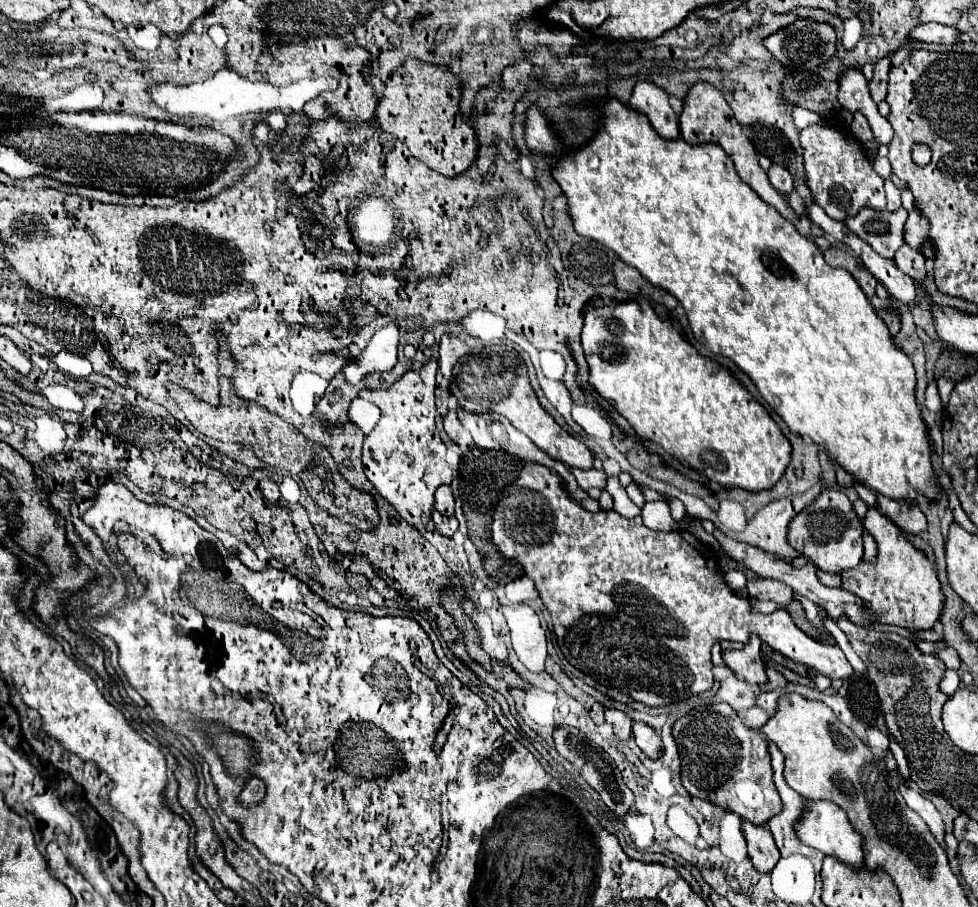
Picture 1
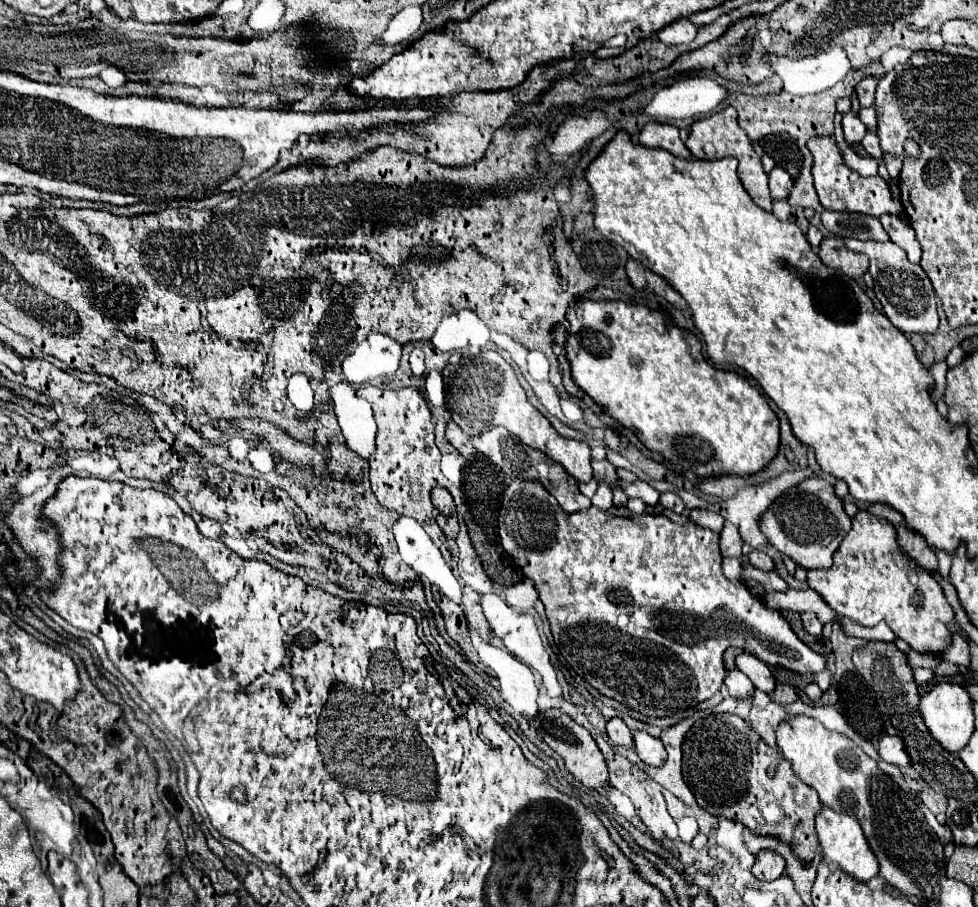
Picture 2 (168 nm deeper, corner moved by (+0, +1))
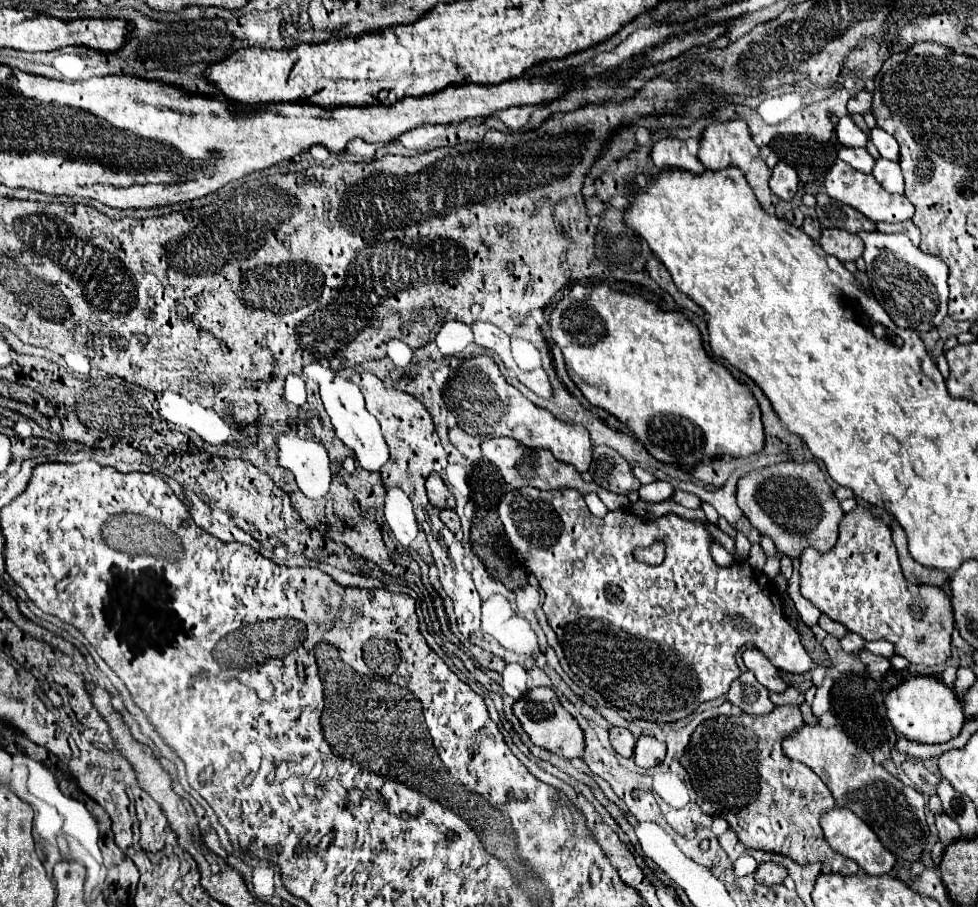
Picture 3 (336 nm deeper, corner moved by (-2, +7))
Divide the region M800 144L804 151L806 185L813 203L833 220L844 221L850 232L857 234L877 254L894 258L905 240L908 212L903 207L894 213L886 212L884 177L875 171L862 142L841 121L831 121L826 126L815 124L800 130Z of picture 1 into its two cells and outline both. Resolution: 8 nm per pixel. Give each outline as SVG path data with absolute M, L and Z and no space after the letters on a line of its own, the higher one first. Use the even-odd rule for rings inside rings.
M831 121L826 126L815 124L800 130L800 144L804 151L806 185L813 203L823 208L830 218L844 221L863 208L886 210L884 177L875 171L862 142L841 121Z
M903 207L894 213L863 208L844 220L844 224L877 254L885 258L894 258L894 254L905 240L904 226L907 218L908 212Z

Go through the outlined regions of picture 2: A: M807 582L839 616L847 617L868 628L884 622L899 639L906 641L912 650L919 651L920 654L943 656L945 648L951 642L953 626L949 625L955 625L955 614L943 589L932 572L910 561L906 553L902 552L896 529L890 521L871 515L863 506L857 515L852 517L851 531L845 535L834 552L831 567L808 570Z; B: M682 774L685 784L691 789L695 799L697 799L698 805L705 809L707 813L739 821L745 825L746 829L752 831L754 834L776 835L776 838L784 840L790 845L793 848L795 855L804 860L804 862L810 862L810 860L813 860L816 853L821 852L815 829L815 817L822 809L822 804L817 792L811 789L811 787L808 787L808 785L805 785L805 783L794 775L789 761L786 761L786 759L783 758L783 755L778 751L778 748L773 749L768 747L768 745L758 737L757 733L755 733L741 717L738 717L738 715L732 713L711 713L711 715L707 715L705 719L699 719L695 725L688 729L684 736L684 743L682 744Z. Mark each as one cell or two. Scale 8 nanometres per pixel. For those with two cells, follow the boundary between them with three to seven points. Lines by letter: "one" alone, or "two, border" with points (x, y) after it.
A: one
B: one

